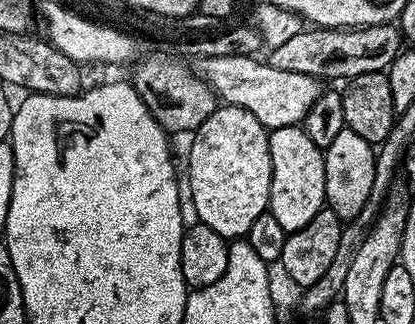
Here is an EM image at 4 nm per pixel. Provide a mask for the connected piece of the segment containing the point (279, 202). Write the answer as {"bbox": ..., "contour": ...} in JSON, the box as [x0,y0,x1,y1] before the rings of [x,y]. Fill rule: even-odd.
{"bbox":[267,126,327,232],"contour":[[[302,126],[276,127],[268,134],[269,157],[271,158],[271,192],[267,206],[269,213],[277,217],[281,229],[287,232],[305,229],[313,217],[327,202],[325,193],[324,148],[309,141]]]}

